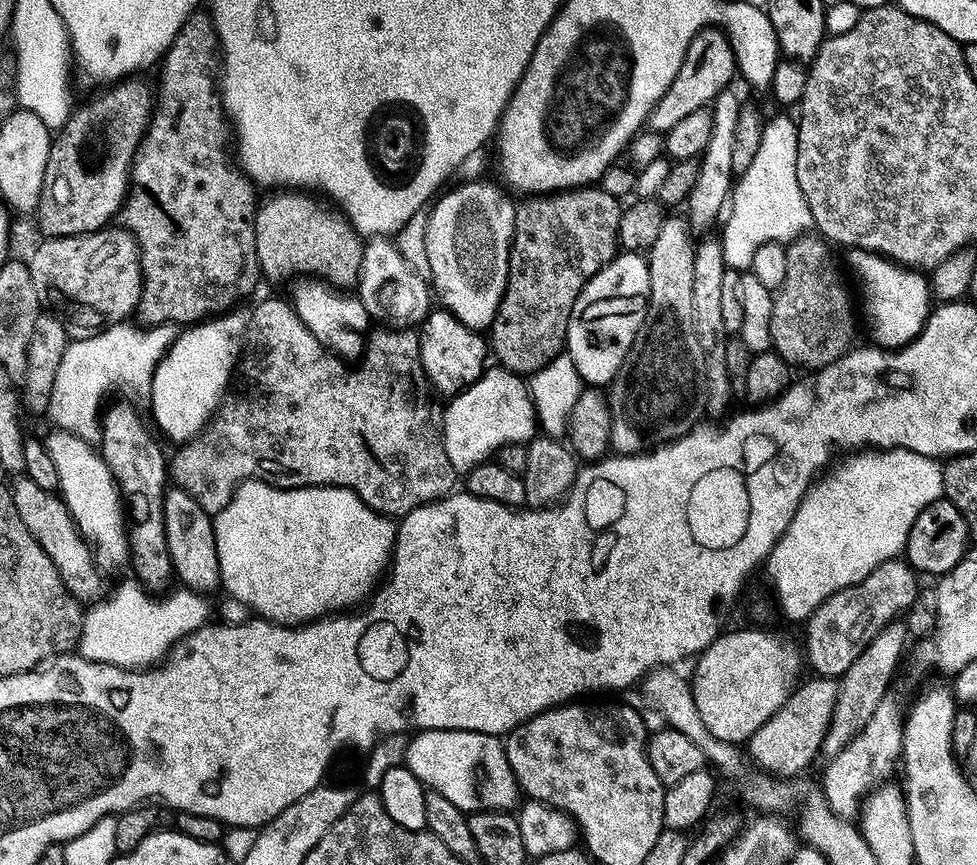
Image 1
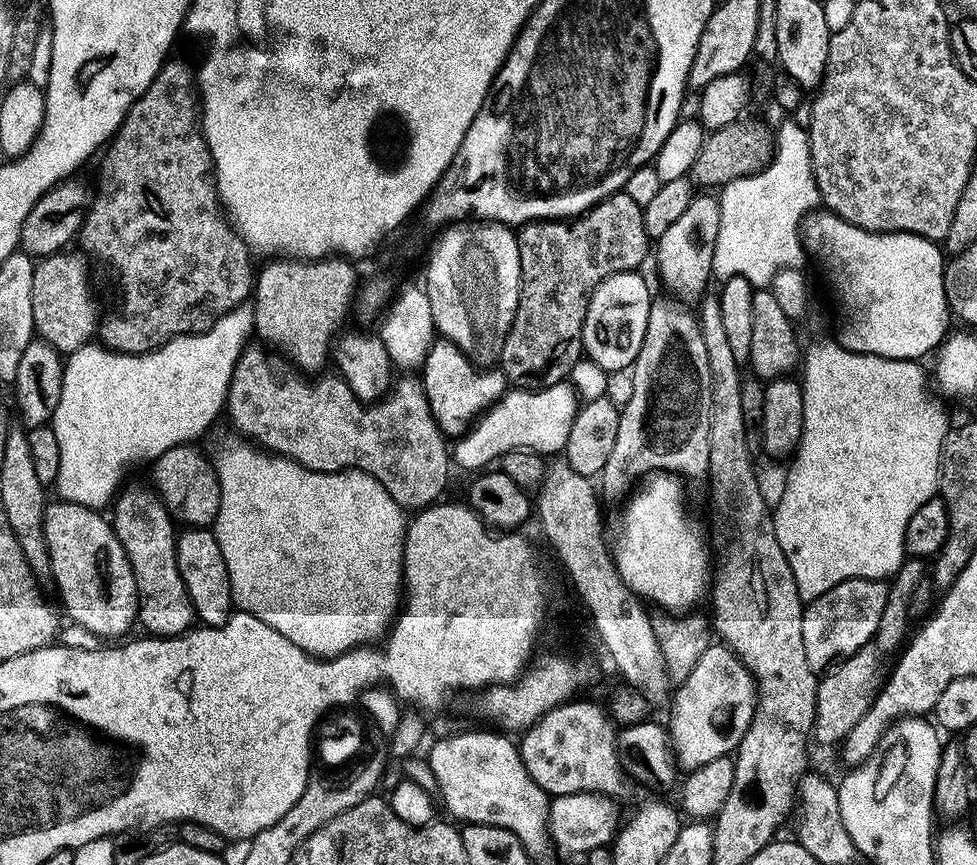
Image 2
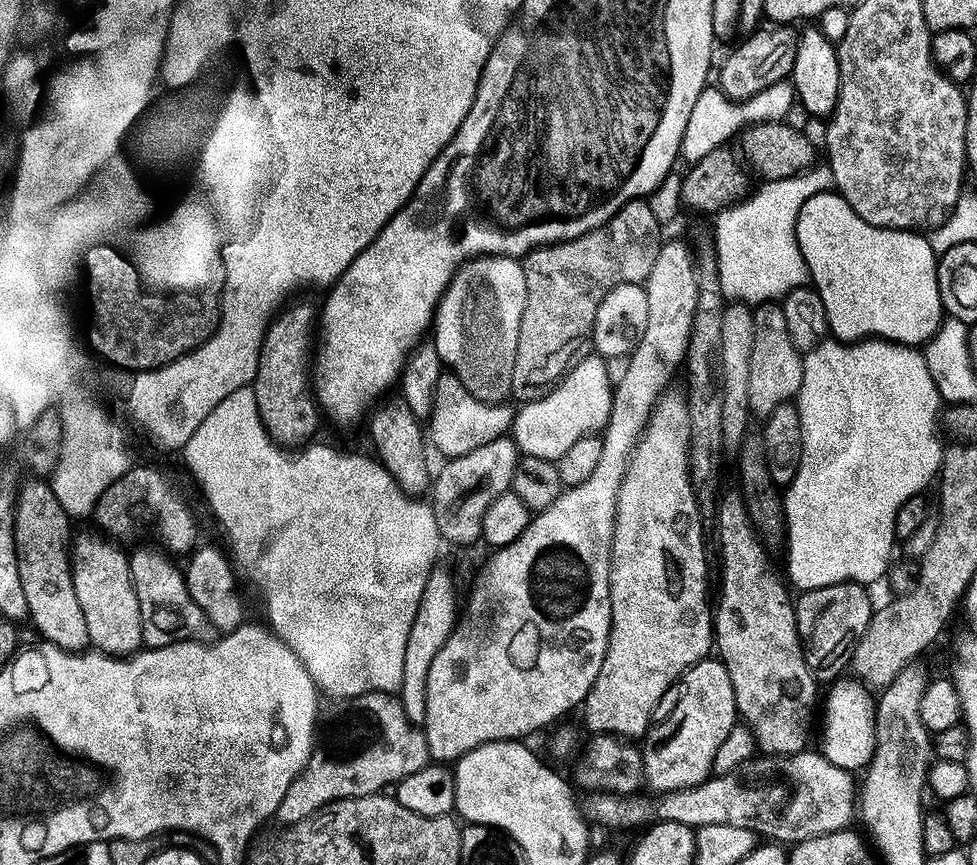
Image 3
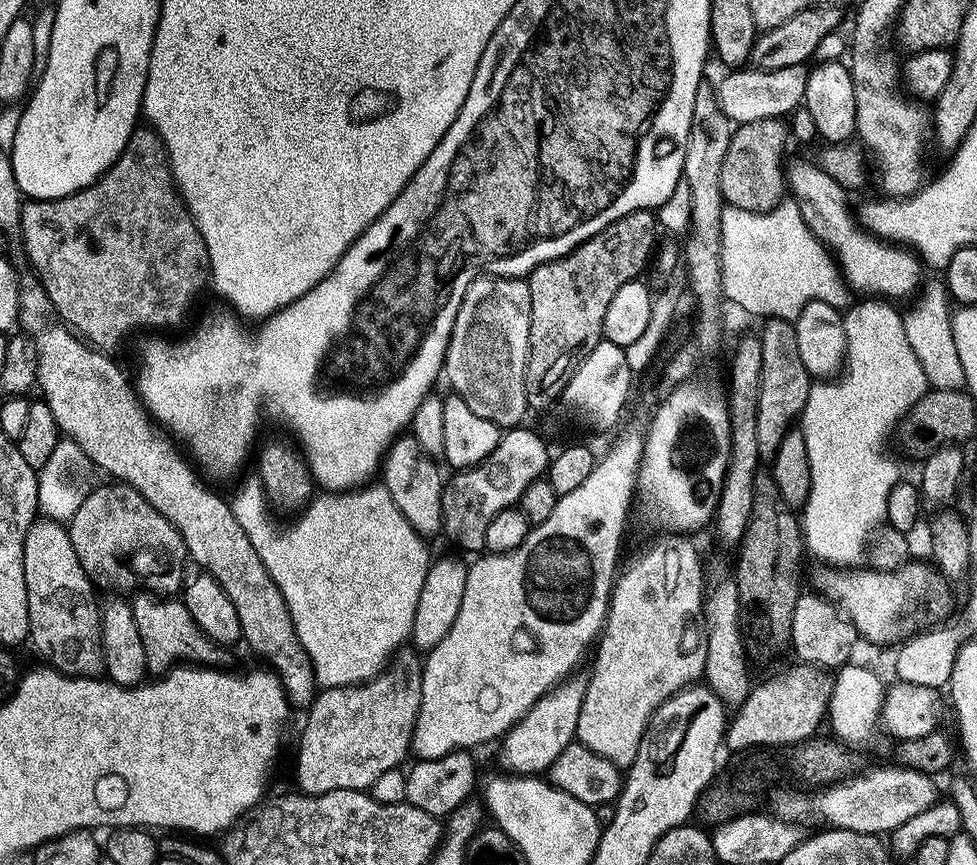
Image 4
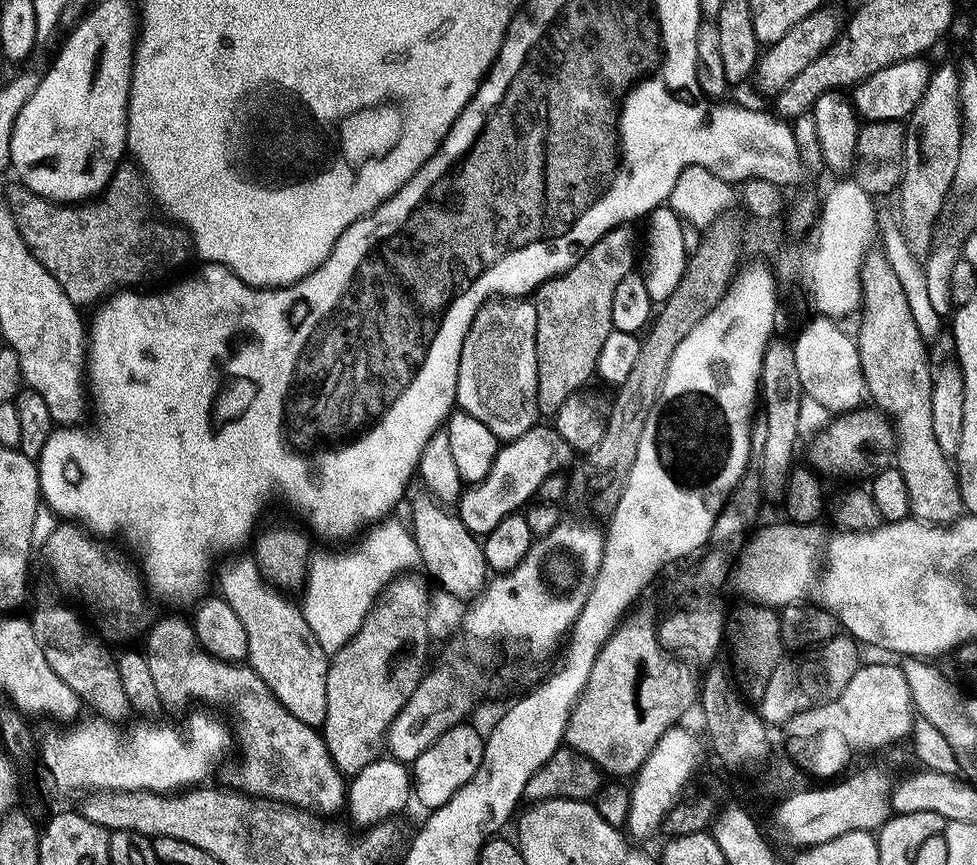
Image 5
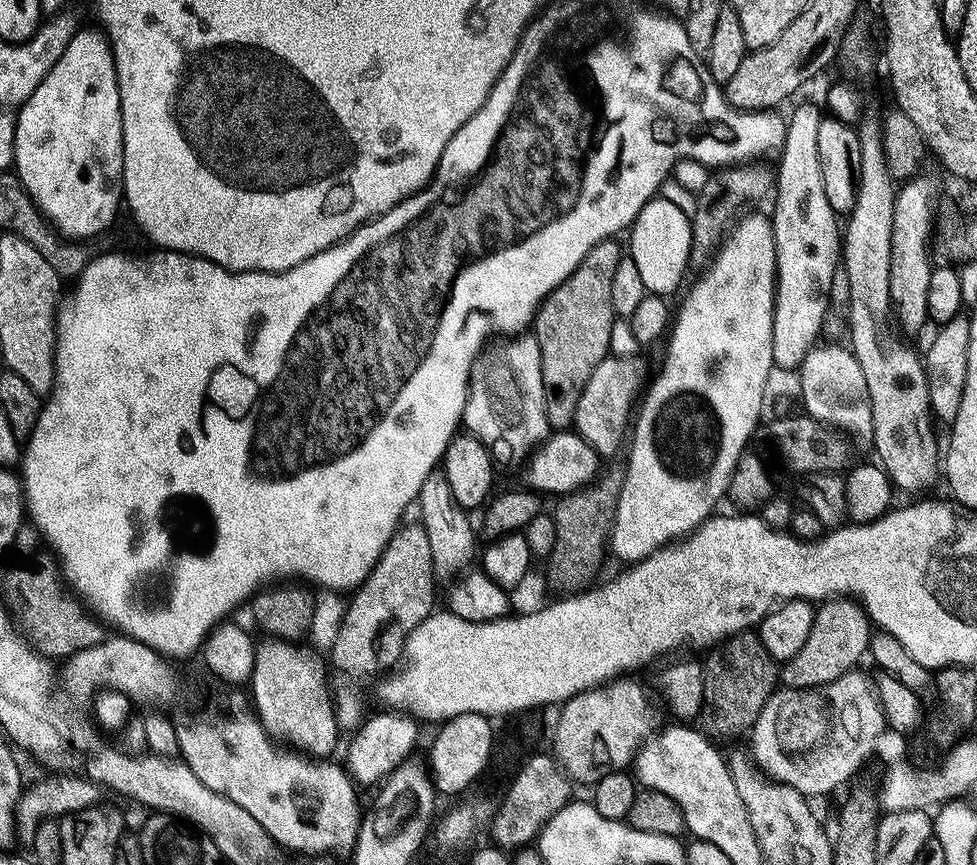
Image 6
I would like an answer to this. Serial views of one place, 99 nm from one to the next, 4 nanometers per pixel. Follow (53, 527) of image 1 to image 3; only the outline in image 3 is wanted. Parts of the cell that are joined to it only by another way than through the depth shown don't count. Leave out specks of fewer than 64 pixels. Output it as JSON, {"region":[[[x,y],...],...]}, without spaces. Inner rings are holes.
{"region":[[[92,532],[76,536],[70,544],[74,591],[86,618],[89,645],[106,656],[127,658],[141,651],[144,643],[142,610],[138,610],[138,594],[134,590],[132,571],[128,565],[130,556],[107,535]]]}

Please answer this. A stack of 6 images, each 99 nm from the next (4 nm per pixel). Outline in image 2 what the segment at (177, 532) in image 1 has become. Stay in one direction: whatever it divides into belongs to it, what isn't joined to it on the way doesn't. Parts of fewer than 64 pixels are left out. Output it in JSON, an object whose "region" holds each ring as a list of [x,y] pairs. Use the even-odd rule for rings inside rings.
{"region":[[[192,526],[181,531],[176,538],[176,557],[178,558],[178,574],[182,574],[182,582],[186,582],[190,602],[196,611],[196,620],[201,625],[220,628],[232,616],[234,605],[230,590],[230,574],[226,570],[226,558],[222,558],[222,550],[216,541],[216,533],[204,526]]]}

